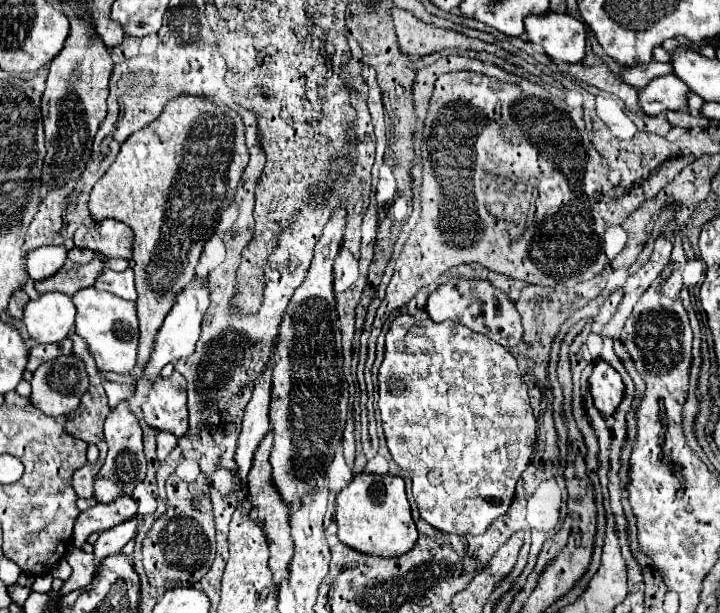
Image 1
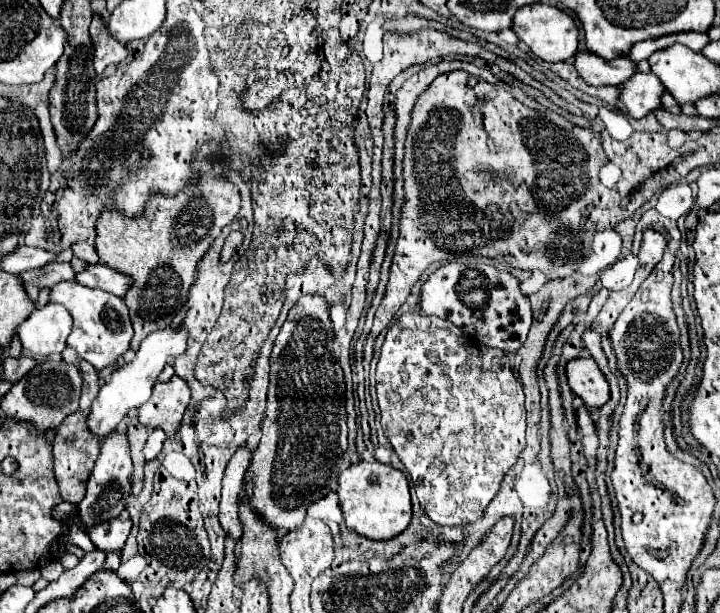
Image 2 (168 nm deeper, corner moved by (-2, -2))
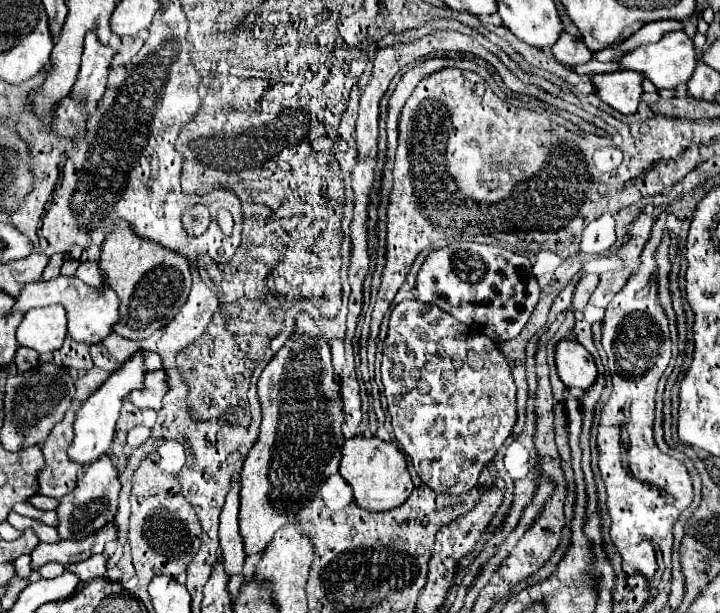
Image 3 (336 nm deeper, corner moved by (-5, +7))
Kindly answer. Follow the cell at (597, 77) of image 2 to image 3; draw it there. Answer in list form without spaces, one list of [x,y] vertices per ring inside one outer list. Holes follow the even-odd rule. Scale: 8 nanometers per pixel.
[[[561,33],[561,37],[557,39],[557,43],[551,47],[551,53],[553,57],[563,63],[563,65],[581,65],[581,63],[587,63],[591,61],[593,53],[585,47],[585,43],[575,37],[575,35],[569,35],[569,33]]]

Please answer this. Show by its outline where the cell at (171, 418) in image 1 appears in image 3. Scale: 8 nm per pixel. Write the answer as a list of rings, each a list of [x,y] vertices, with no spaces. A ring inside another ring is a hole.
[[[157,369],[157,371],[147,371],[145,373],[145,381],[143,381],[143,389],[135,389],[133,393],[129,393],[129,401],[143,409],[161,409],[161,399],[167,393],[167,383],[165,383],[165,371]]]

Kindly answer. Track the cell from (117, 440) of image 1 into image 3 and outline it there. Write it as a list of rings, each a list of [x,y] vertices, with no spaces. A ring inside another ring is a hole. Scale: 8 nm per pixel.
[[[101,457],[97,463],[89,465],[83,471],[83,475],[77,479],[75,489],[59,499],[59,505],[55,509],[59,517],[59,523],[55,525],[59,537],[79,541],[91,535],[93,531],[101,529],[107,521],[113,521],[115,511],[117,511],[119,491],[121,491],[121,483],[117,479],[117,469],[109,457]]]

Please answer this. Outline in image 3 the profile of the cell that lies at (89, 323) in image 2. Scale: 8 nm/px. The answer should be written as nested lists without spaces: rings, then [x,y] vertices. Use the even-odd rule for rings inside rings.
[[[55,277],[49,281],[35,281],[33,285],[25,285],[25,289],[21,289],[21,295],[17,297],[13,309],[27,313],[29,309],[35,307],[43,307],[45,305],[45,297],[51,299],[53,303],[59,303],[65,307],[67,311],[67,327],[69,327],[69,337],[87,345],[99,343],[103,337],[107,337],[113,329],[113,325],[119,319],[119,299],[113,293],[113,289],[103,287],[103,289],[93,289],[89,285],[85,285],[83,281],[79,281],[77,277]]]

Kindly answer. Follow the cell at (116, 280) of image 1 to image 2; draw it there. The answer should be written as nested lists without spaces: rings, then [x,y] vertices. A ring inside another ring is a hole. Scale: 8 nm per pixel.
[[[94,264],[94,266],[88,266],[84,272],[80,272],[76,276],[76,280],[82,284],[82,286],[88,286],[88,288],[100,288],[104,292],[110,292],[110,294],[116,294],[120,298],[126,296],[126,290],[130,290],[130,284],[134,282],[128,274],[122,274],[114,268],[108,268],[108,266],[102,266],[102,264]]]

